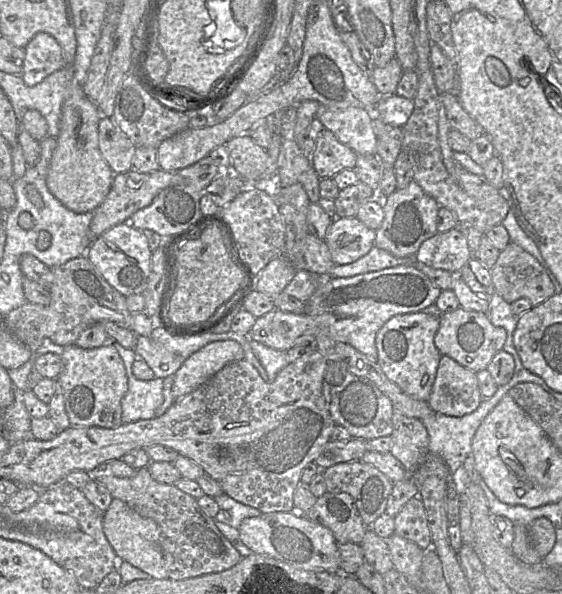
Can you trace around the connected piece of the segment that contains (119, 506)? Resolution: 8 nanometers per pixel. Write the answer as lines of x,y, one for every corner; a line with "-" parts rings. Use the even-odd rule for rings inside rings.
113,498
103,515
103,532
118,560
127,561
151,578
168,578
166,561
160,547
160,528
153,519
142,517
122,500

